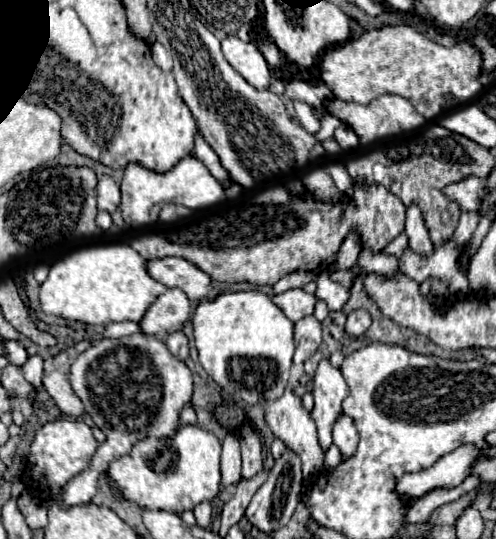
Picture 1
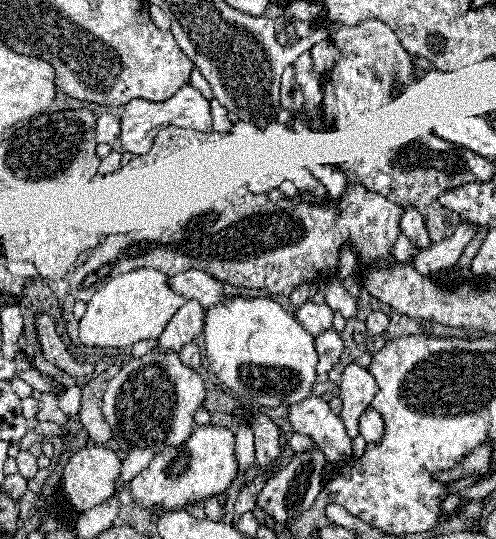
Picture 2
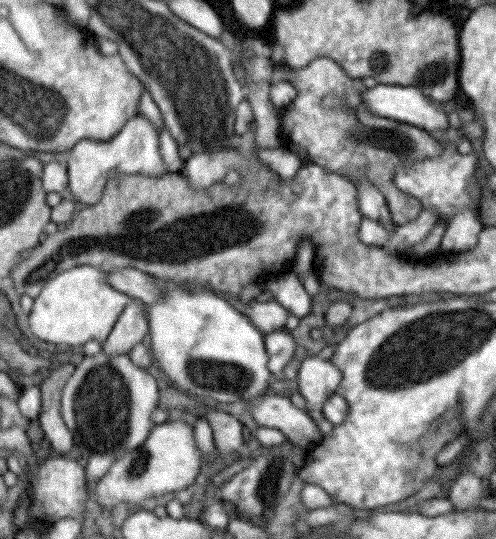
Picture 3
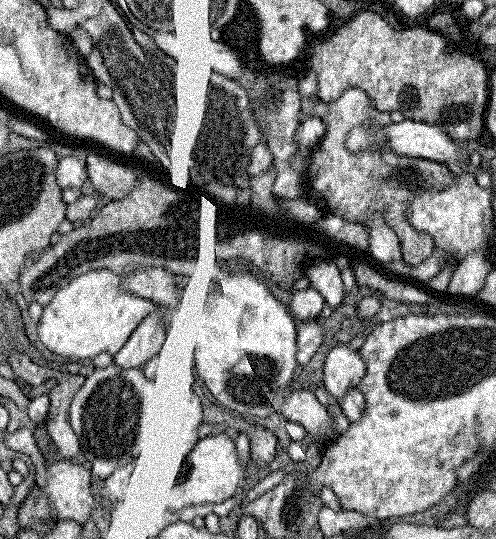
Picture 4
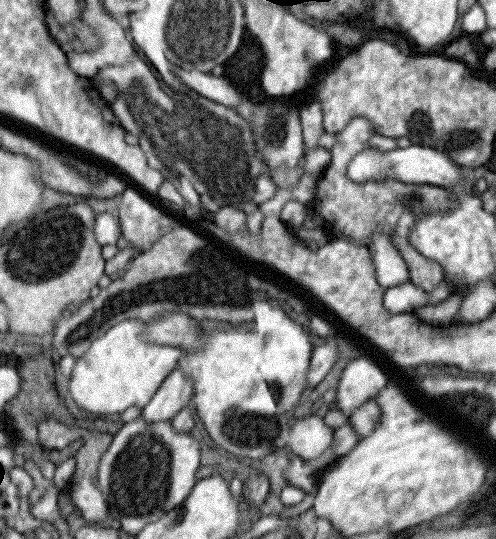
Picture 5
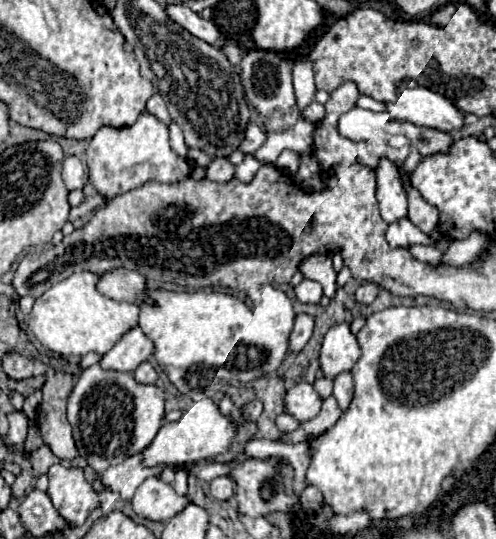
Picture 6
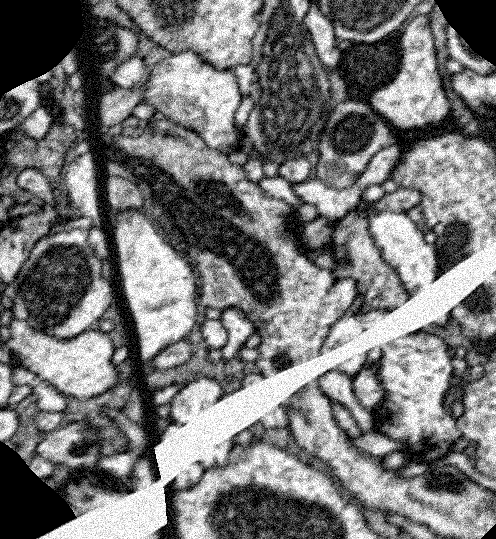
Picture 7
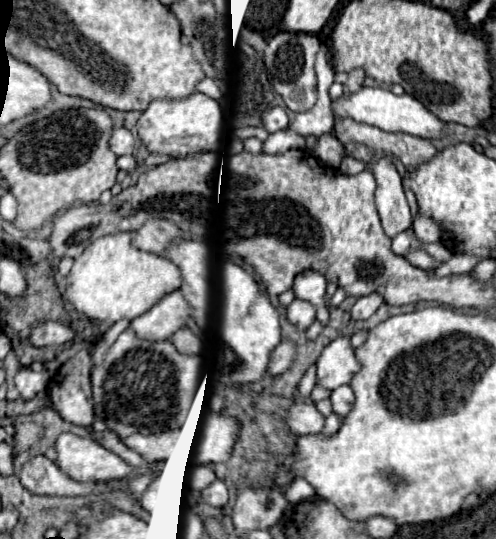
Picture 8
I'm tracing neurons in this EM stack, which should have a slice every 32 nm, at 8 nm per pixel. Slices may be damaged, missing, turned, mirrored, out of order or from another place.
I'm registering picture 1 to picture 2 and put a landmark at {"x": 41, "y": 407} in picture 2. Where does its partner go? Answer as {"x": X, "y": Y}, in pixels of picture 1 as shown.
{"x": 6, "y": 374}

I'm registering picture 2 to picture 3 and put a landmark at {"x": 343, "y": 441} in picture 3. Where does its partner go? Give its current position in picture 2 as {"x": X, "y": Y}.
{"x": 373, "y": 459}

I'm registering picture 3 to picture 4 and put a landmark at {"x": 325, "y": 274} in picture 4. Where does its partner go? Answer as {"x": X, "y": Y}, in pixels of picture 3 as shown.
{"x": 285, "y": 286}

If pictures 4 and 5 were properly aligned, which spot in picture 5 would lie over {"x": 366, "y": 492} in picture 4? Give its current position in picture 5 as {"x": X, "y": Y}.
{"x": 376, "y": 510}

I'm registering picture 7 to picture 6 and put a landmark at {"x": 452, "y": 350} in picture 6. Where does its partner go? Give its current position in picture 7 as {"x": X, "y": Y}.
{"x": 309, "y": 527}

